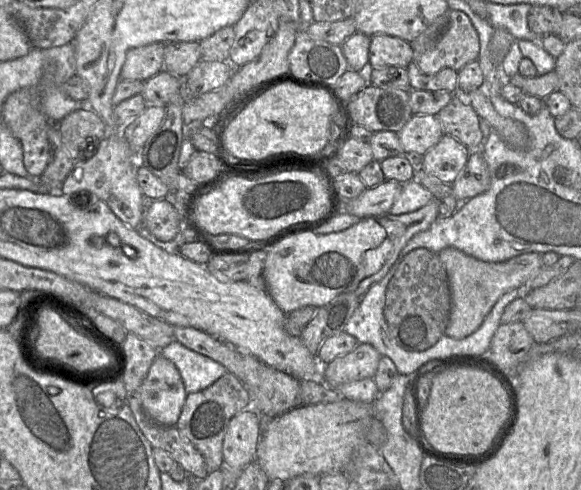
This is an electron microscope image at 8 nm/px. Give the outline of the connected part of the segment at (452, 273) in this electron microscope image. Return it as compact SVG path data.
M452 247L444 248L438 256L447 273L451 295L451 310L444 334L453 339L463 339L474 333L503 294L526 288L530 277L543 267L542 254L536 252L499 263L478 260Z

